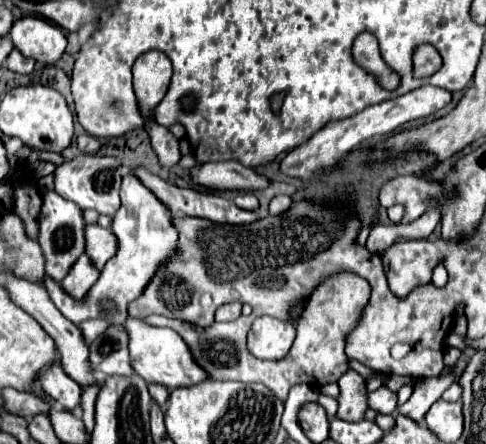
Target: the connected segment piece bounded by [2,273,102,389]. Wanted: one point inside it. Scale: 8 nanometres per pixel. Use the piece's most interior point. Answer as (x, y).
(73, 352)

